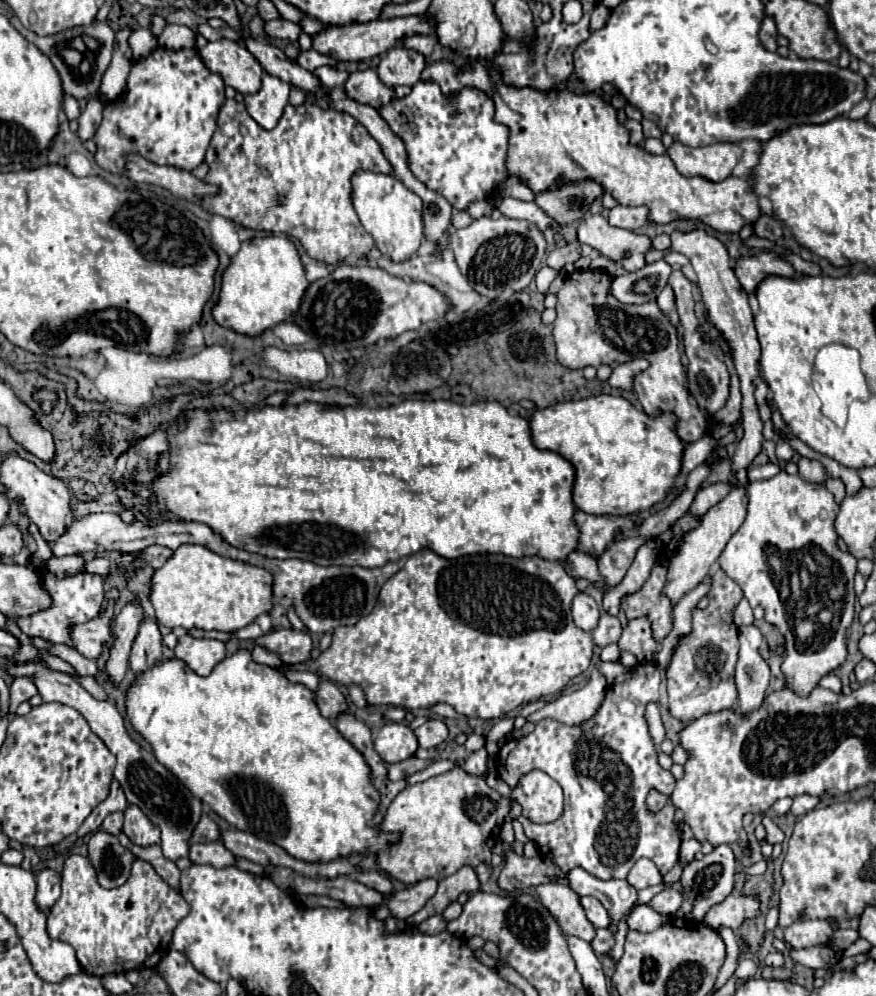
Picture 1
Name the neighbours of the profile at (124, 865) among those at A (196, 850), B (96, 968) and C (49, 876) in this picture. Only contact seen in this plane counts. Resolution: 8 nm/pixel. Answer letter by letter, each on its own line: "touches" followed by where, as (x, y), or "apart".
A: apart
B: touches (99, 883)
C: apart

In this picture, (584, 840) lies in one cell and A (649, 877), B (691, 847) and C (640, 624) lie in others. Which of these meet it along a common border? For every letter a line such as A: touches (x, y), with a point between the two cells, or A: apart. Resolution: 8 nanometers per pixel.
A: touches (651, 861)
B: touches (678, 851)
C: touches (647, 660)

